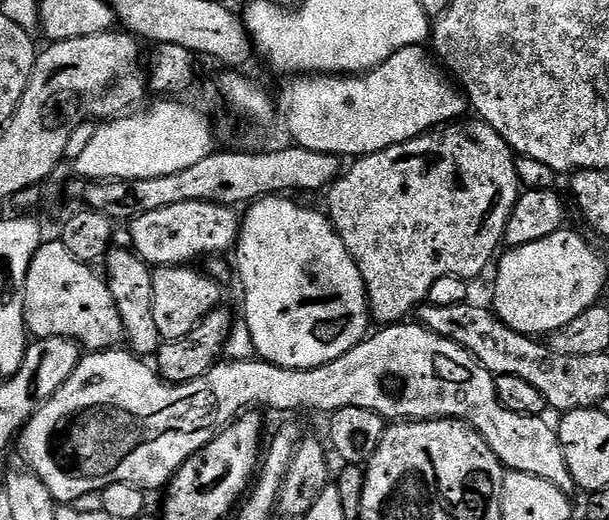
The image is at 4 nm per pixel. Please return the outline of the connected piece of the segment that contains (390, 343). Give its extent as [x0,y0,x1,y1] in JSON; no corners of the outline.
[18,323,578,503]

